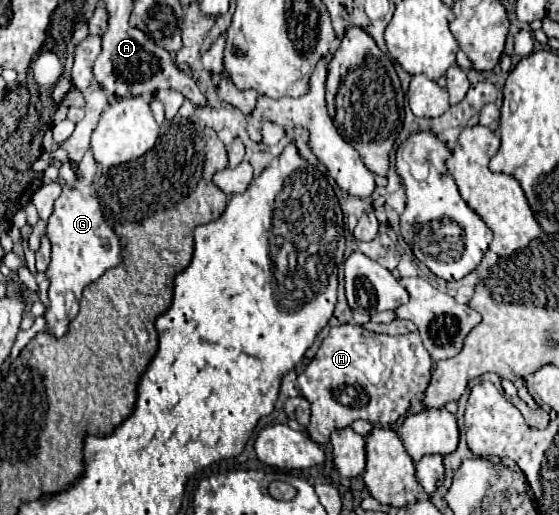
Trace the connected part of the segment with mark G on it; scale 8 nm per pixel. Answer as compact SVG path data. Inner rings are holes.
M87 152L79 164L75 186L67 186L61 180L61 196L55 200L53 214L49 218L47 226L47 238L51 242L51 262L47 268L49 278L49 306L45 310L47 328L55 338L63 338L69 330L71 320L79 312L79 298L83 290L99 280L109 268L115 268L123 262L121 242L119 236L109 228L109 224L103 218L101 202L93 190L93 178L99 172L99 166L95 164L91 152Z

